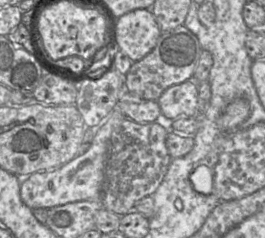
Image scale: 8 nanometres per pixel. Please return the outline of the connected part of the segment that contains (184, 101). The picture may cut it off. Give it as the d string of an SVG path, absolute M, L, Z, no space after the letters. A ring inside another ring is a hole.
M187 80L167 88L157 99L164 120L188 118L198 114L198 86Z

